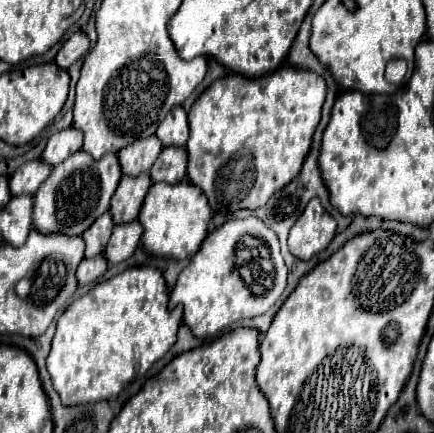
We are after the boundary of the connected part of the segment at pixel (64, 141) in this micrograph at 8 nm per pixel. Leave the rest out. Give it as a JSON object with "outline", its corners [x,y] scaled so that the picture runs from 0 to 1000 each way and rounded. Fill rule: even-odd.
{"outline":[[[173,293],[145,298],[145,303],[113,316],[108,339],[94,358],[94,372],[108,372],[113,381],[127,386],[131,376],[154,367],[159,358],[177,353],[187,344],[187,335],[191,335],[191,307],[182,298],[173,298]]]}

